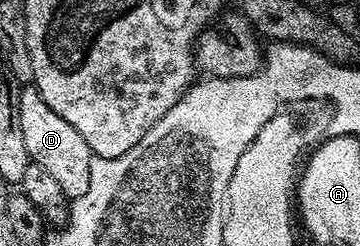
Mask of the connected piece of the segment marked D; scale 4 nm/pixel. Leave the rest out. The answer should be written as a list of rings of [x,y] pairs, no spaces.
[[[25,86],[20,89],[21,96],[16,97],[19,106],[19,123],[23,130],[23,139],[27,146],[27,154],[32,163],[43,166],[47,174],[52,174],[63,194],[70,201],[77,200],[83,194],[87,194],[87,186],[91,186],[91,162],[95,159],[93,152],[83,142],[83,134],[70,126],[39,94],[39,90],[32,86]]]

